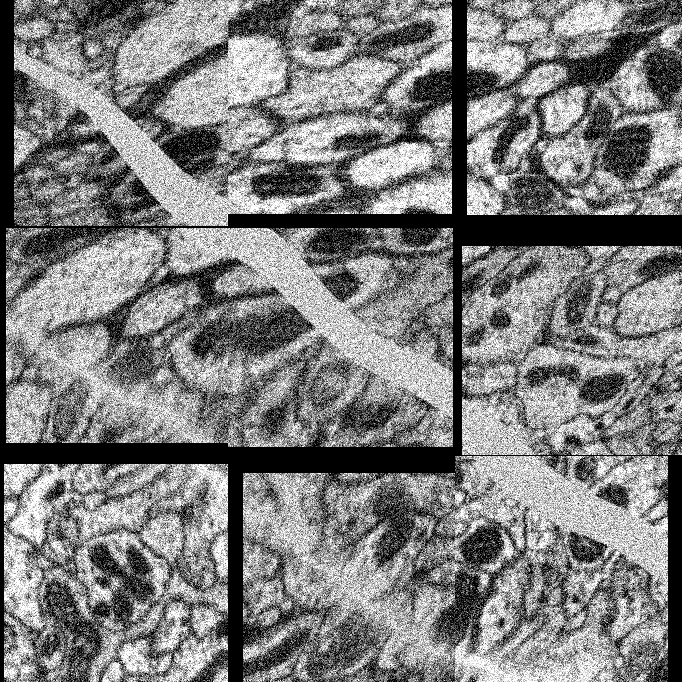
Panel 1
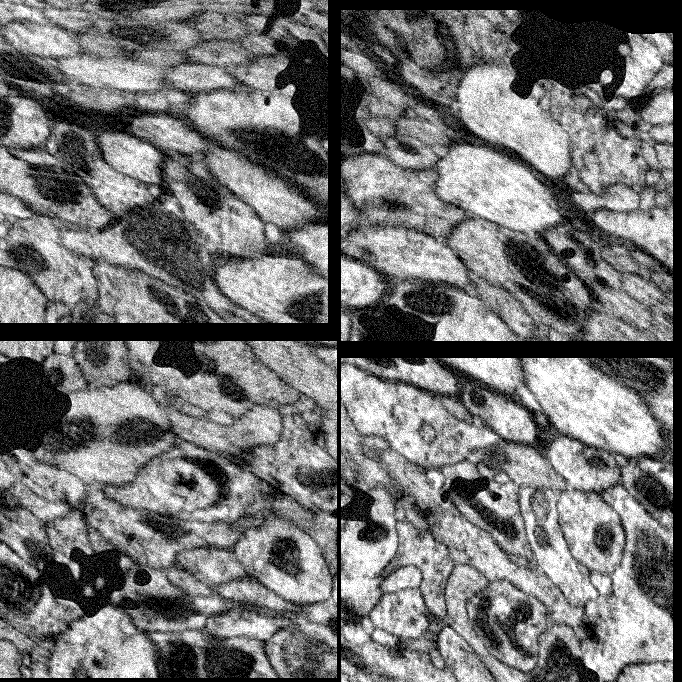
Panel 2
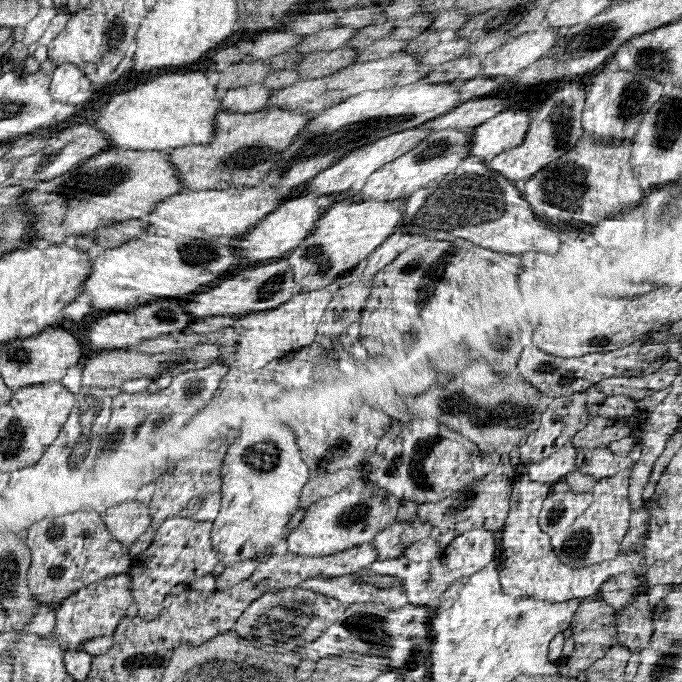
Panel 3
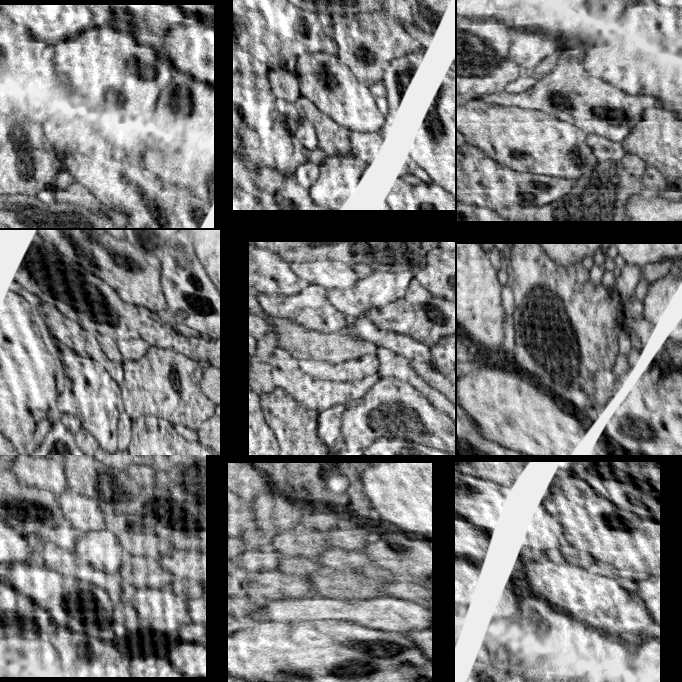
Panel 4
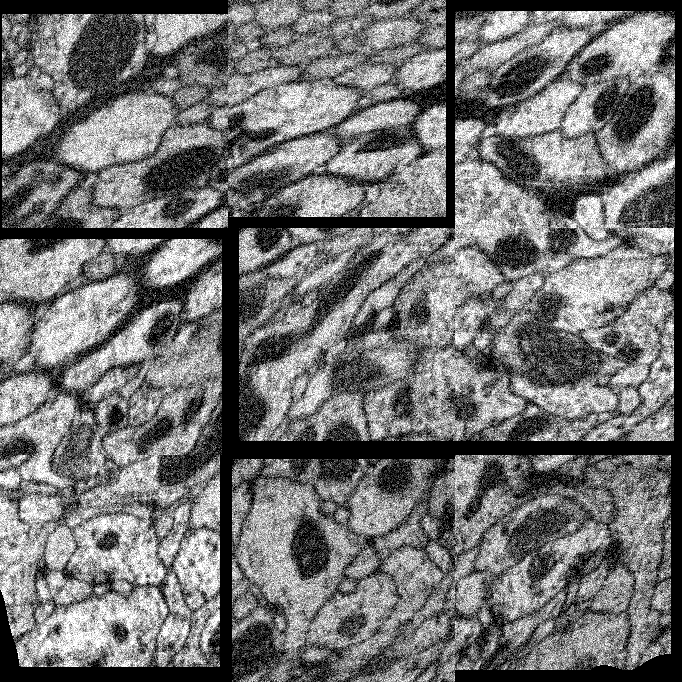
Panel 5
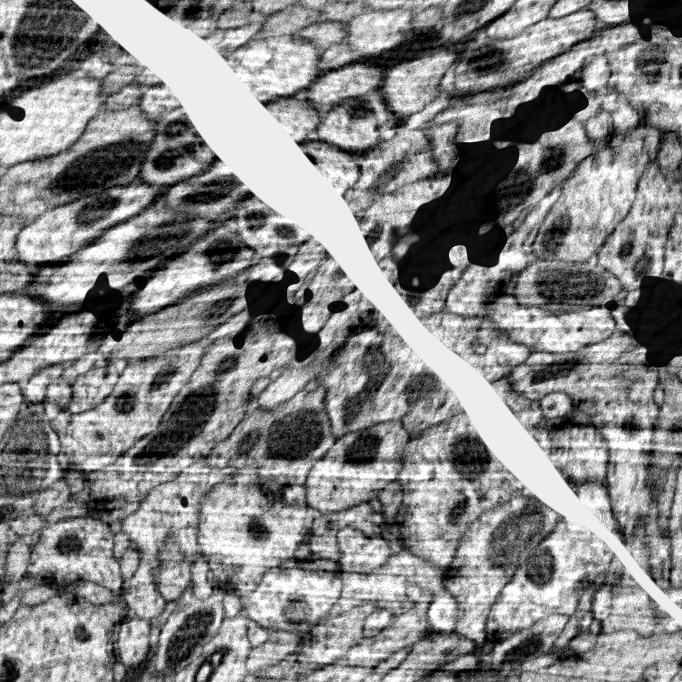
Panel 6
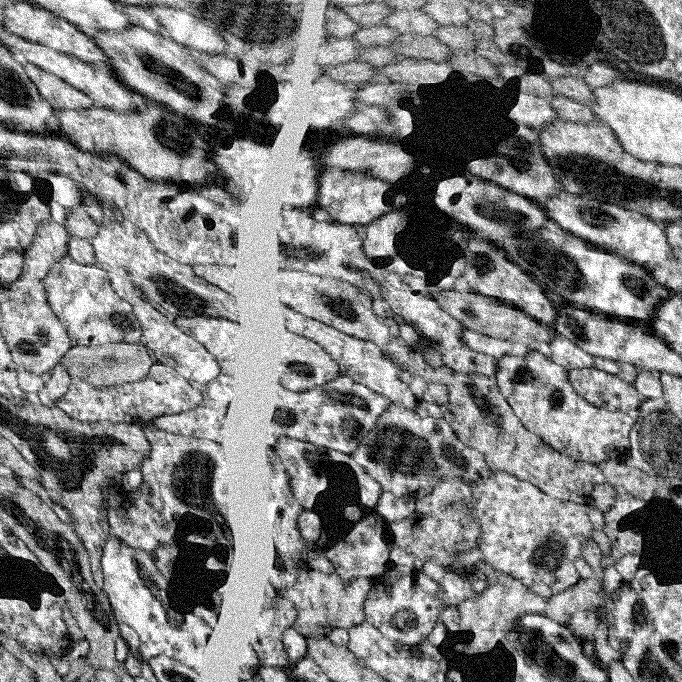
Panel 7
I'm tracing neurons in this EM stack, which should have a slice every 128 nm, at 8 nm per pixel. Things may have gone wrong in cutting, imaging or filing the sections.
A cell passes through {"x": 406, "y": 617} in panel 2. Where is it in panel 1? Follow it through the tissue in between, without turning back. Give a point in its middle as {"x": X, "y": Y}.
{"x": 263, "y": 594}

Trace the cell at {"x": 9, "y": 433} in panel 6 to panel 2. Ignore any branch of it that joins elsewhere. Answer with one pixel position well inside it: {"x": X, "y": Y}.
{"x": 540, "y": 513}

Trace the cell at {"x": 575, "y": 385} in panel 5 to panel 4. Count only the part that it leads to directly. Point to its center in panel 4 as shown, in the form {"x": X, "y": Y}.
{"x": 377, "y": 289}

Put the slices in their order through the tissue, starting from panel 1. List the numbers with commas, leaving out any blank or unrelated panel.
1, 2, 3, 4, 5, 6, 7

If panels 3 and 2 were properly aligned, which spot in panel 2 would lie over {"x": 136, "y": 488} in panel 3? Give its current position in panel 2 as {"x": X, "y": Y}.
{"x": 468, "y": 560}

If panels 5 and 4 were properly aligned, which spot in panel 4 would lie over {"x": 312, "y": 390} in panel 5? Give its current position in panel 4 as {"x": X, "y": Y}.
{"x": 389, "y": 8}

